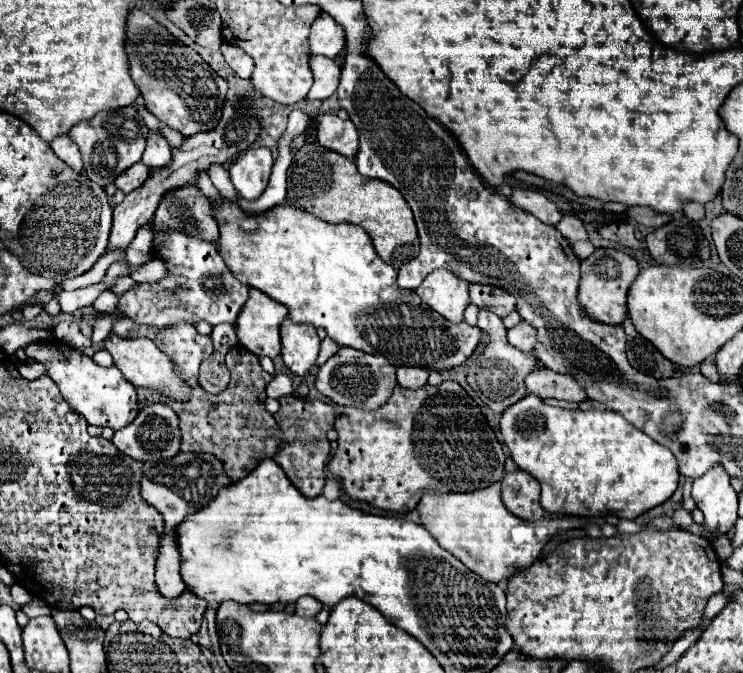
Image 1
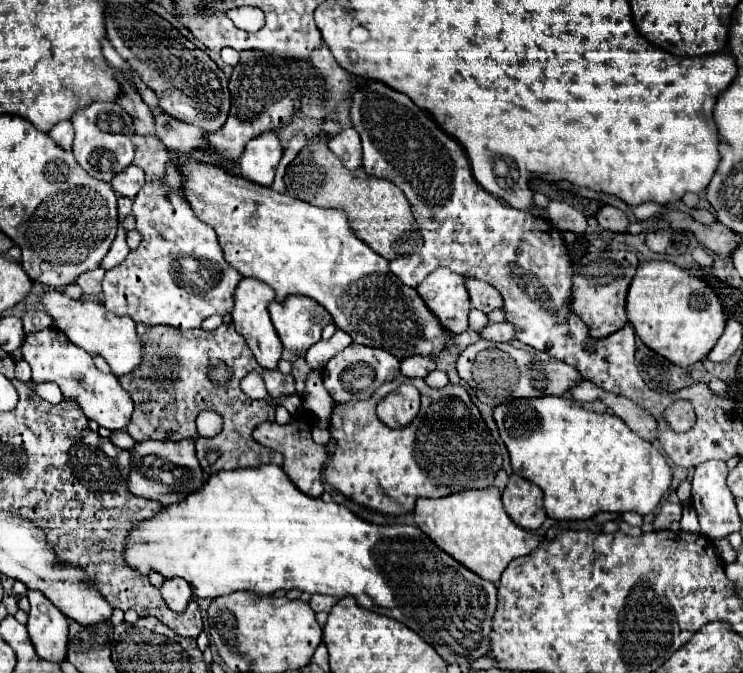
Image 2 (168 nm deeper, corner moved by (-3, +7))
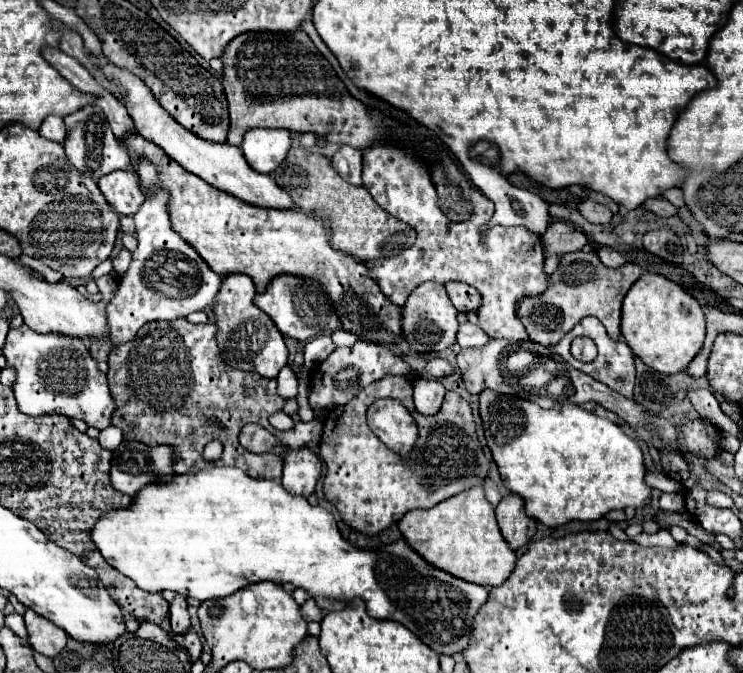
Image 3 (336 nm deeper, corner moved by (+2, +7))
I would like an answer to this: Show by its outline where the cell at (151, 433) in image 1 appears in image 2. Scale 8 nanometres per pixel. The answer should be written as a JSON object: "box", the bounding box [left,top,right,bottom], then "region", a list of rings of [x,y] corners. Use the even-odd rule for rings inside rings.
{"box":[111,430,135,450],"region":[[[119,430],[119,432],[113,432],[111,434],[111,442],[123,450],[131,450],[135,446],[135,440],[125,432],[125,430]]]}

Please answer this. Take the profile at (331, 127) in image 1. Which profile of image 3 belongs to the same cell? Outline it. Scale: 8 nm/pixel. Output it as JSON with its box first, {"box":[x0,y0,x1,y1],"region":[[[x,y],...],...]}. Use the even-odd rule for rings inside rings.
{"box":[332,146,362,186],"region":[[[342,146],[332,158],[334,170],[352,186],[362,186],[362,152],[352,146]]]}

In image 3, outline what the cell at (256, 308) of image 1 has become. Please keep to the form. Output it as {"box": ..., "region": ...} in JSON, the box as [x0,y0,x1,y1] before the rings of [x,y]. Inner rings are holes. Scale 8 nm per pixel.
{"box":[212,276,288,378],"region":[[[224,276],[222,286],[218,290],[218,298],[212,306],[214,312],[214,324],[216,324],[216,342],[220,348],[220,358],[244,372],[256,372],[264,378],[276,378],[280,368],[288,364],[288,348],[284,344],[282,332],[276,328],[276,324],[268,318],[266,312],[262,312],[258,306],[254,306],[252,298],[256,294],[254,282],[248,276]]]}

